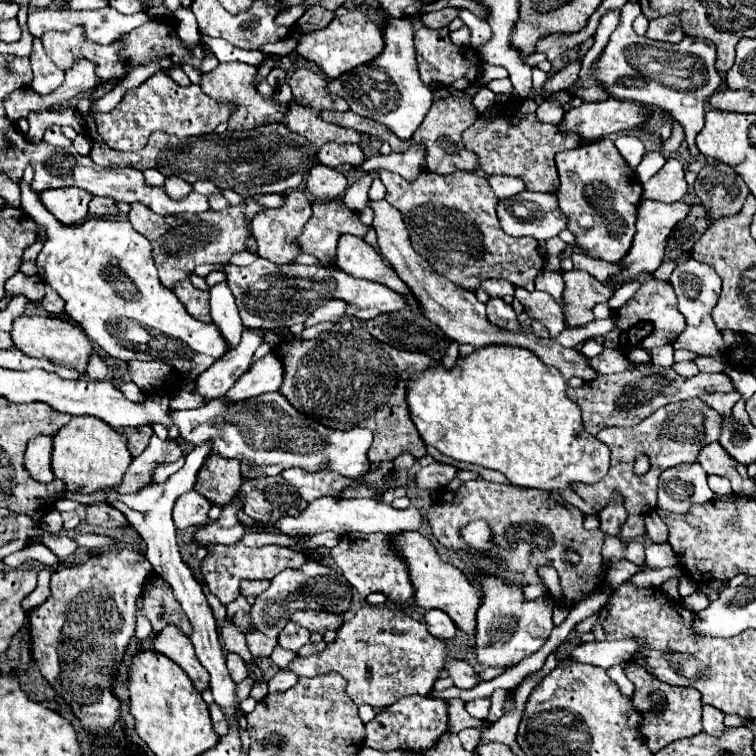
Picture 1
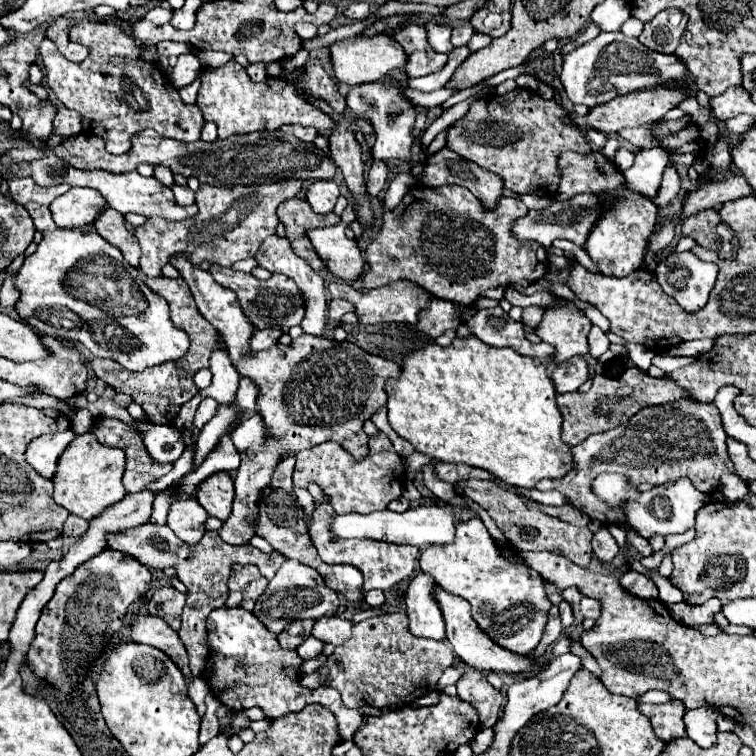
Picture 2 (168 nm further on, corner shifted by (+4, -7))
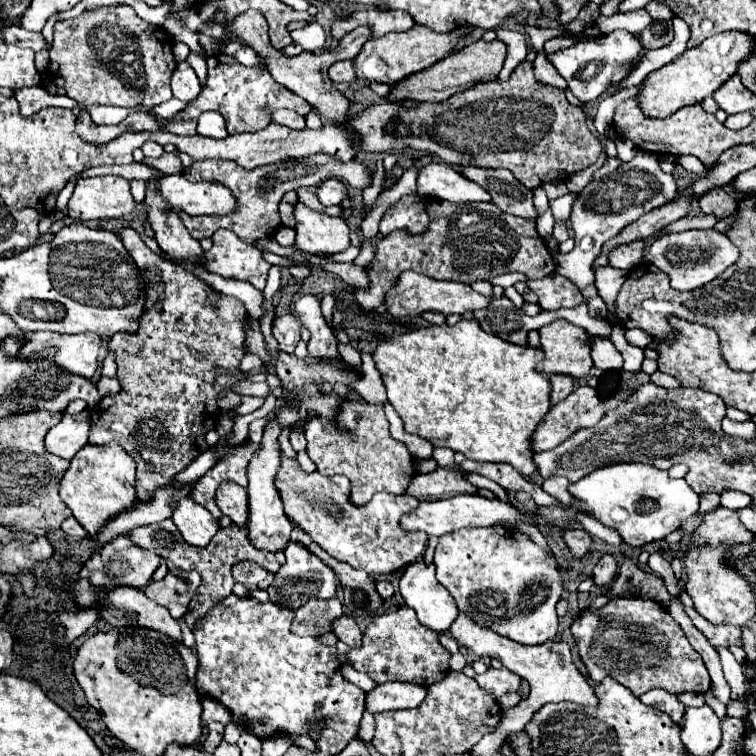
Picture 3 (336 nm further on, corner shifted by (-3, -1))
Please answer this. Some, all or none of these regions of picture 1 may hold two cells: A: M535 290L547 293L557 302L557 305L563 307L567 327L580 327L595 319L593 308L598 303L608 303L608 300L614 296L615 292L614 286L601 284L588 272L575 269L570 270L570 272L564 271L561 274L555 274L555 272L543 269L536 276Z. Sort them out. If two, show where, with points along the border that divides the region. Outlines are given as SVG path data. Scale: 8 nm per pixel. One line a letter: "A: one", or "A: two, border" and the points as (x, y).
A: two, border (561, 274), (564, 284), (561, 297), (562, 306)

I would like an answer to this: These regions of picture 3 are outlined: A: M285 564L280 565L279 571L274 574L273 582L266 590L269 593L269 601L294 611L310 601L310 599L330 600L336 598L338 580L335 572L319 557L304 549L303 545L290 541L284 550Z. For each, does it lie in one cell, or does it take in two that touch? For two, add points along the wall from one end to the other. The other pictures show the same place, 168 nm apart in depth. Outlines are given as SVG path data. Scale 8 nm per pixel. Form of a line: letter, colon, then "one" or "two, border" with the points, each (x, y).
A: one

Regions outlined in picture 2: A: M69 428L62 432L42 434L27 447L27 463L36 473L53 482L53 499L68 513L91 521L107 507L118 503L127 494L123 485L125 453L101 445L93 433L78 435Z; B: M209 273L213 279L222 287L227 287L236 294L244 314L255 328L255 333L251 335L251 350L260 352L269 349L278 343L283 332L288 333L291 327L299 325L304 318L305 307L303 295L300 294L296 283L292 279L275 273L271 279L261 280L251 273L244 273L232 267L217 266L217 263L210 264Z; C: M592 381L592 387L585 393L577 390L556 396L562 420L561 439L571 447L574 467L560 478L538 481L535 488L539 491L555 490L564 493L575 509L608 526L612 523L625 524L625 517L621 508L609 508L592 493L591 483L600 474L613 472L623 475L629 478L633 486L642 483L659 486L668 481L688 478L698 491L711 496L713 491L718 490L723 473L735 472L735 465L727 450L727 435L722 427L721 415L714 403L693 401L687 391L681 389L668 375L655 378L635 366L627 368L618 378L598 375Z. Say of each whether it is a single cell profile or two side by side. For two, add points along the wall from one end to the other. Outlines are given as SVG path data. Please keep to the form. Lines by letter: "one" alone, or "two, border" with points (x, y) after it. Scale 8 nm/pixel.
A: two, border (77, 436), (59, 456), (51, 480)
B: two, border (255, 330), (271, 326), (283, 331)
C: two, border (689, 398), (646, 406), (626, 421), (595, 432), (571, 448)

